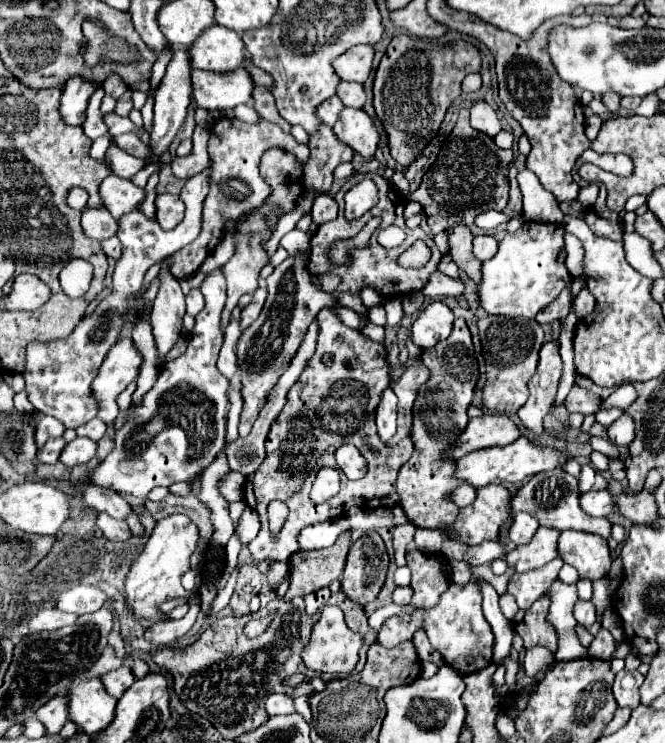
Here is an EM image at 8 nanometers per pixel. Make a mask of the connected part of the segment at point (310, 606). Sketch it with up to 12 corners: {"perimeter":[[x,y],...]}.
{"perimeter":[[329,589],[305,595],[307,615],[315,615],[329,601]]}

